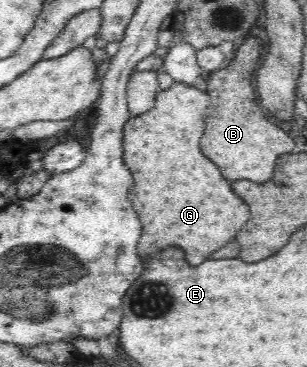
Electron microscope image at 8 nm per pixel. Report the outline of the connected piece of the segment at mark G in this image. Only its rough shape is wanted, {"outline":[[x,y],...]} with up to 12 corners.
{"outline":[[174,82],[128,118],[138,255],[230,243],[248,205],[200,151],[211,99]]}

